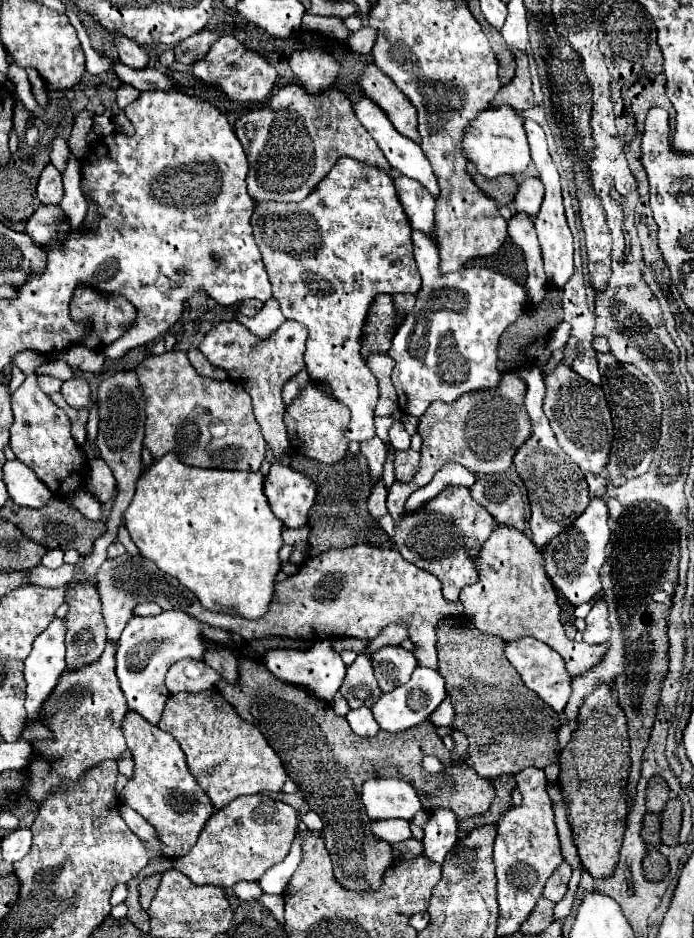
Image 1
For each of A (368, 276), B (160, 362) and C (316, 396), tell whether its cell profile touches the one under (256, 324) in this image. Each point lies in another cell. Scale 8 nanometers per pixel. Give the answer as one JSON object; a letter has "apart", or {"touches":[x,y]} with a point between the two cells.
{"A":{"touches":[279,306]},"B":"apart","C":"apart"}

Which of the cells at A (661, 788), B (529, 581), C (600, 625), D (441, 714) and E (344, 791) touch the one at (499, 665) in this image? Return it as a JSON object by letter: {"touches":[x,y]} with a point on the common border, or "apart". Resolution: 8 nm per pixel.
{"A":"apart","B":{"touches":[482,630]},"C":"apart","D":{"touches":[453,711]},"E":{"touches":[477,773]}}

